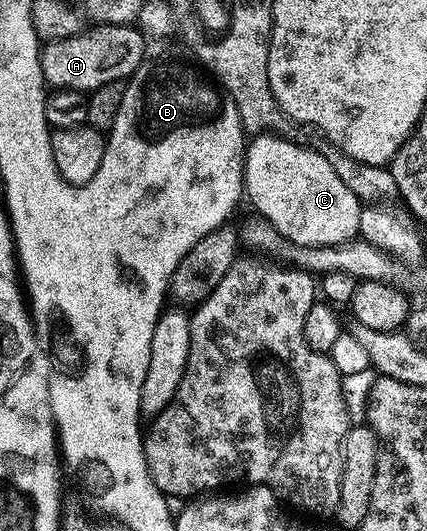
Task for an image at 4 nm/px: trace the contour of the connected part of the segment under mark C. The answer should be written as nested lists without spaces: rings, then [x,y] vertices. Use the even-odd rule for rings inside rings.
[[[274,133],[256,134],[244,150],[244,192],[279,235],[303,248],[332,247],[358,236],[362,202],[315,150]]]

